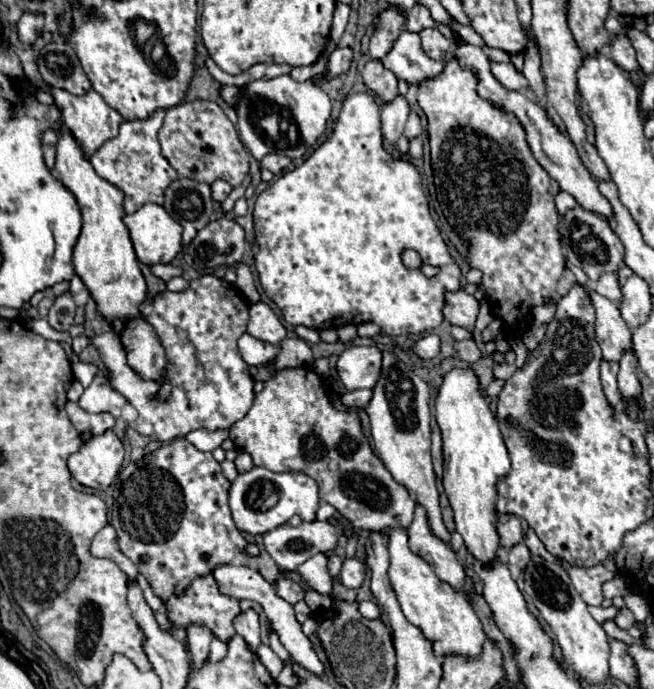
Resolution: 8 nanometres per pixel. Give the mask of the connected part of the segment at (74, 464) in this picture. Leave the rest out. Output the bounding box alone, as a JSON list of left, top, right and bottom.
[67,430,125,490]

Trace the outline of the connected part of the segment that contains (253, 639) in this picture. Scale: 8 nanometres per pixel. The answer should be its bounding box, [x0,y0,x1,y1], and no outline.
[233,610,261,652]

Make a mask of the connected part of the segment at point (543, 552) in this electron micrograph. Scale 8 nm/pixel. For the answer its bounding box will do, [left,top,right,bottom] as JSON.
[525,528,557,562]

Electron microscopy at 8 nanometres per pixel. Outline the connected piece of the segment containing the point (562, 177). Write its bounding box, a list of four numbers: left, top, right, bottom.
[435,22,611,218]

